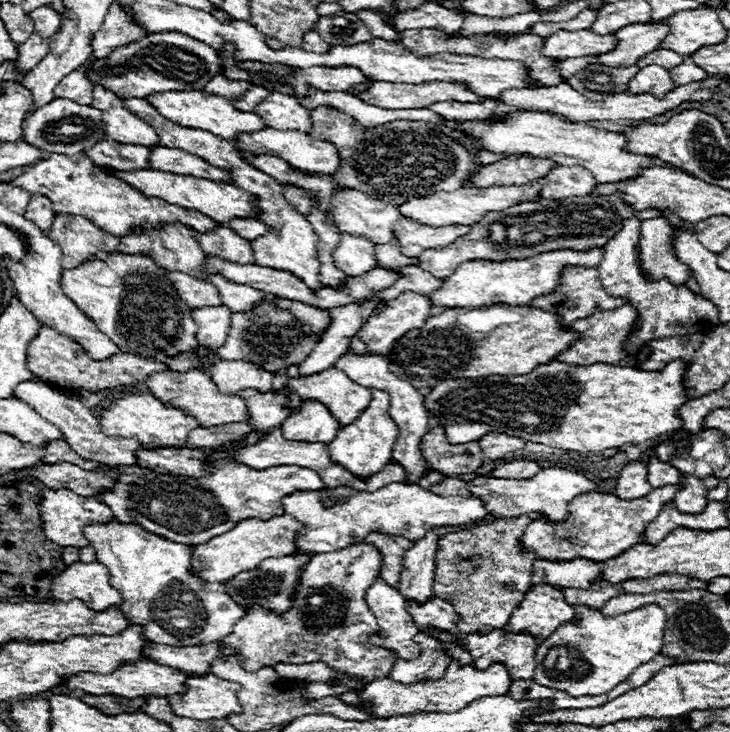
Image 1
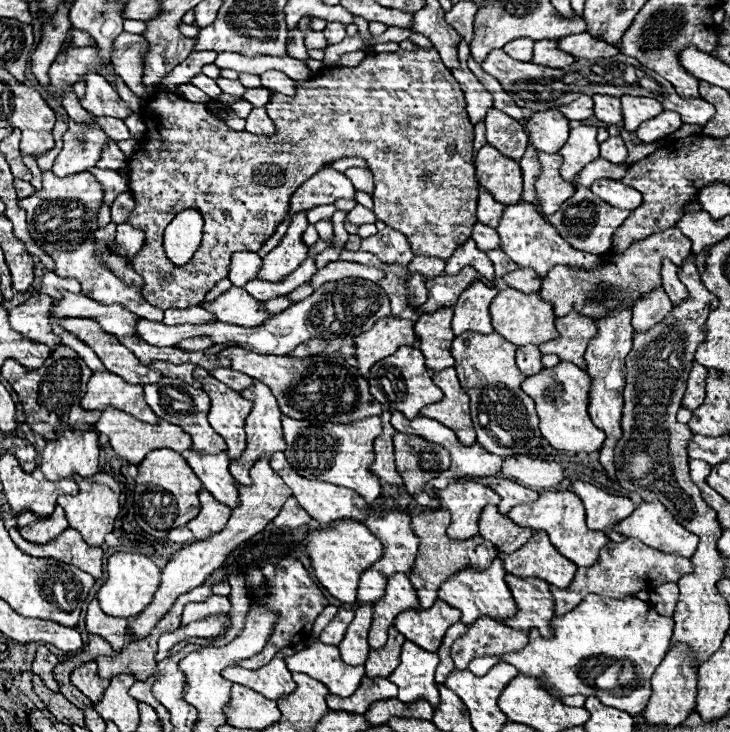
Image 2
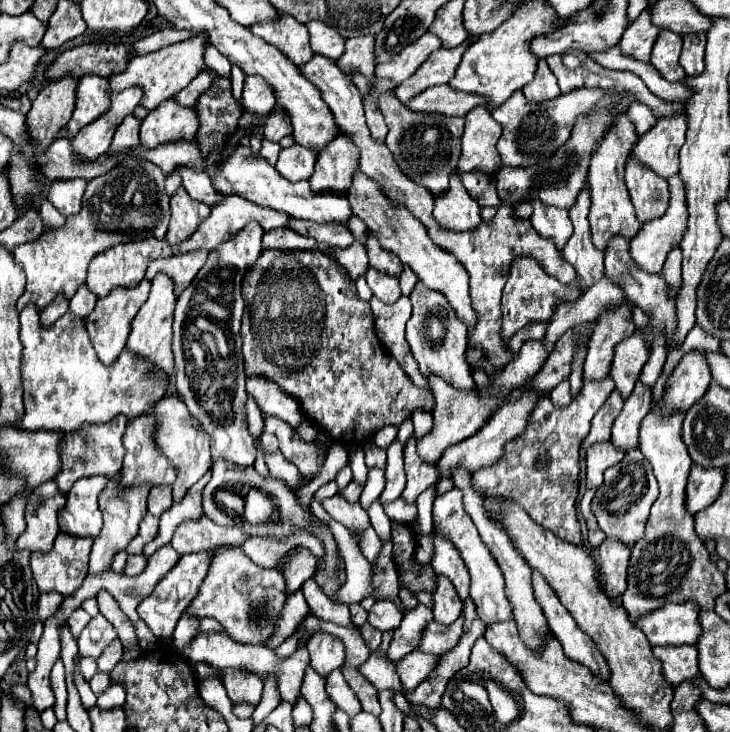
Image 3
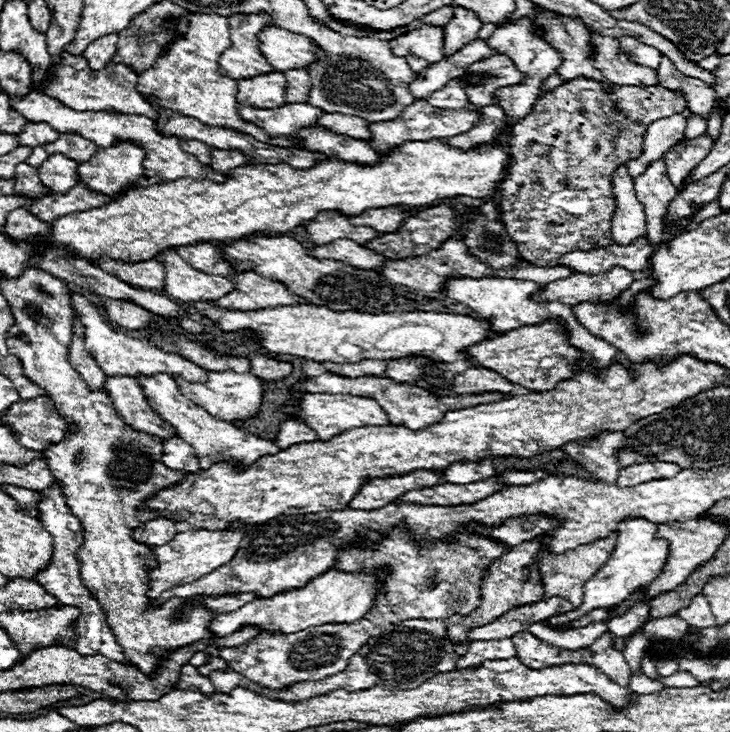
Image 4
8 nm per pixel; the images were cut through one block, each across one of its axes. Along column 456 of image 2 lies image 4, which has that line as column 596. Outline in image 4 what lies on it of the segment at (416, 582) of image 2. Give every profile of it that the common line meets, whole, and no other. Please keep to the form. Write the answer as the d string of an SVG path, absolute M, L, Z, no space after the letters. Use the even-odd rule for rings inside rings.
M608 536L602 538L602 542L590 542L586 546L580 546L580 550L566 550L562 554L540 554L538 556L538 568L540 568L540 578L544 584L544 596L560 596L566 598L568 602L572 602L574 606L582 604L582 586L584 582L588 582L598 568L610 558L612 550L616 546L616 536Z

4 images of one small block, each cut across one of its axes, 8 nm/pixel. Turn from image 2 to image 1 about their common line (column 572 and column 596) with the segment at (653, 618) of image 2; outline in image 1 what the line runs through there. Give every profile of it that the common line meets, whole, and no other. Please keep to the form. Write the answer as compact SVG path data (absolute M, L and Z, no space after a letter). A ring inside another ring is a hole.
M578 604L576 606L576 618L580 620L578 624L566 622L562 626L558 626L554 630L554 634L550 634L536 650L536 682L546 686L546 688L556 688L562 690L574 698L578 696L596 696L596 694L604 694L608 690L612 690L616 684L624 682L634 668L638 668L640 664L646 664L652 660L652 656L660 654L660 648L663 644L663 635L666 624L666 614L660 606L656 604L648 604L642 608L636 608L632 612L620 614L620 616L604 616L600 610L588 608ZM556 646L566 646L566 648L574 648L582 654L582 660L590 664L588 674L580 676L580 678L556 680L544 675L542 672L542 662L544 656L548 654L550 648Z

